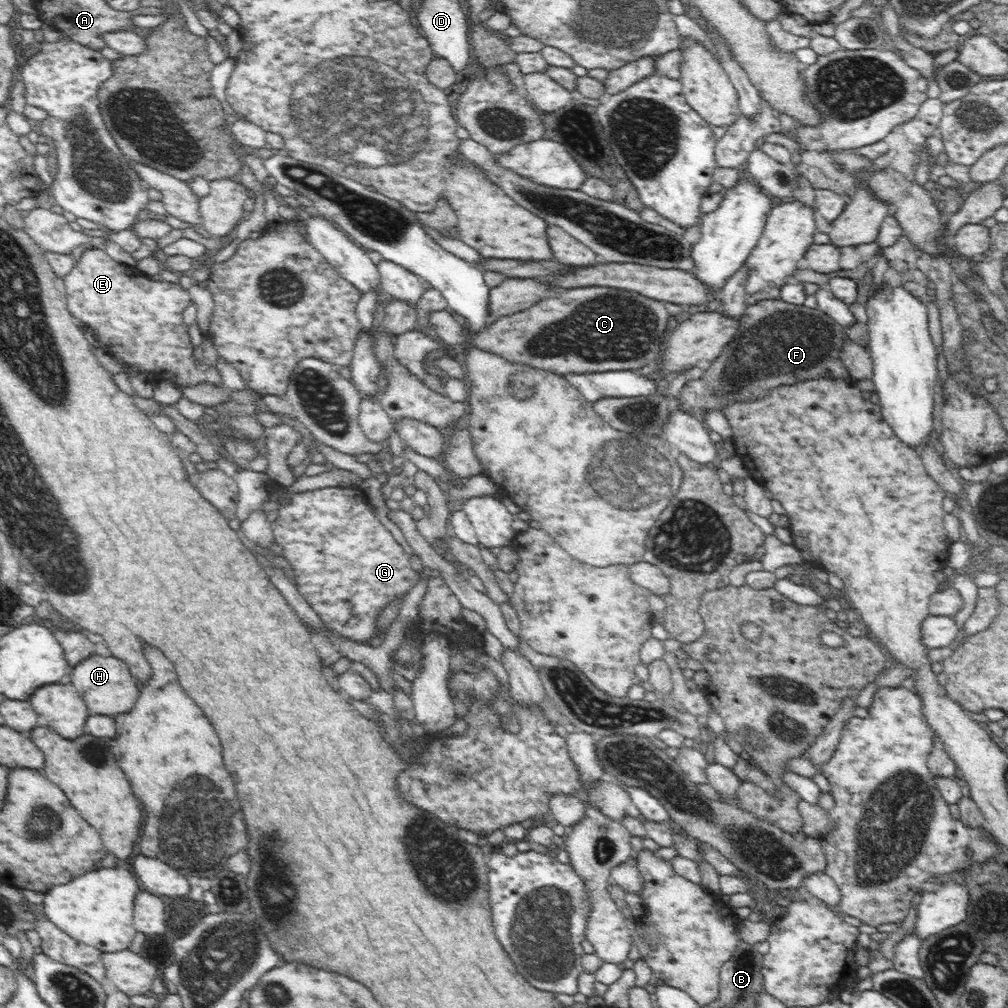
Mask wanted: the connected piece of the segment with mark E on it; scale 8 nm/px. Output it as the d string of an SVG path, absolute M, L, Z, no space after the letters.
M87 249L62 280L71 315L78 323L88 326L99 344L120 362L146 374L151 381L164 376L180 388L200 382L222 386L222 375L217 368L194 360L189 326L182 319L191 297L182 283L154 282L138 276L130 266L114 261L98 249Z

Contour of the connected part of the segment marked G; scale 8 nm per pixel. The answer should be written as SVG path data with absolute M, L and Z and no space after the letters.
M270 483L269 486L270 496L279 503L277 517L271 522L275 542L282 547L283 556L294 571L298 592L327 630L348 640L368 643L377 633L376 620L380 612L420 582L420 576L412 570L410 556L374 514L367 496L362 496L362 491L354 491L355 486L325 487L298 494L289 493L288 487L275 487Z

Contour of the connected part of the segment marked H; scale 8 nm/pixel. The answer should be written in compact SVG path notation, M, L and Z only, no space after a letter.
M94 654L81 660L73 668L67 681L76 687L90 714L94 715L114 717L115 715L130 712L136 705L140 694L138 686L136 686L136 678L132 676L129 666L114 655L101 656Z

